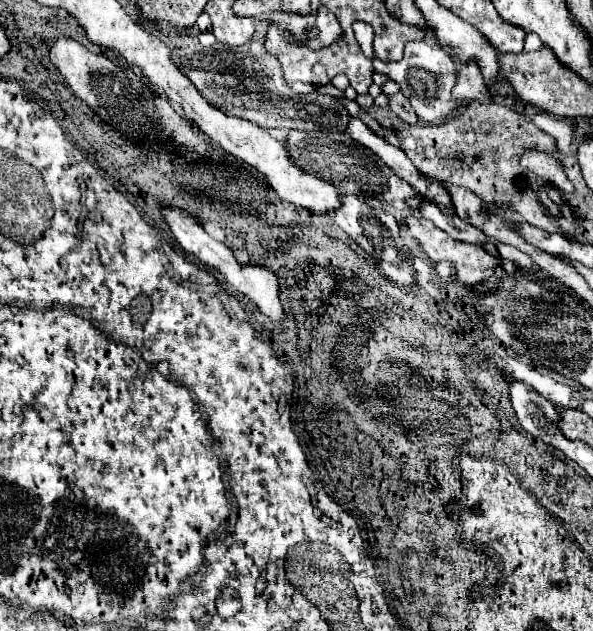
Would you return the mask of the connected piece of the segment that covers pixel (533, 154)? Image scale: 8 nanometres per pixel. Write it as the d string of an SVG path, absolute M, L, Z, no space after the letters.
M525 150L525 154L521 156L521 166L545 180L551 180L559 190L573 192L573 184L567 180L561 164L557 164L557 160L553 160L553 156L541 154L537 150Z

